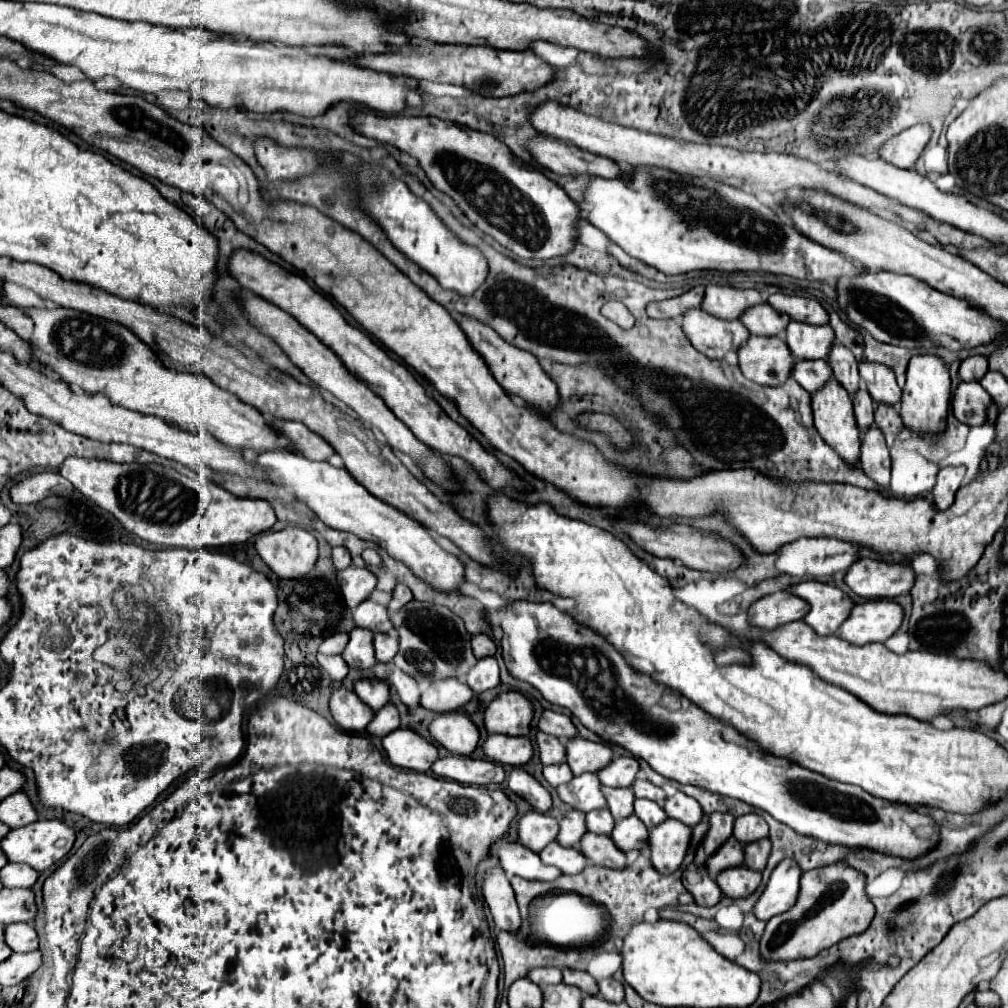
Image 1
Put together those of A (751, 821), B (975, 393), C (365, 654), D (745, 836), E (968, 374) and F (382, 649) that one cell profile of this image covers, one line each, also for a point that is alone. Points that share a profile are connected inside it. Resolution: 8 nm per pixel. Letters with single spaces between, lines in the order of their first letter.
A D
B
C
E
F

